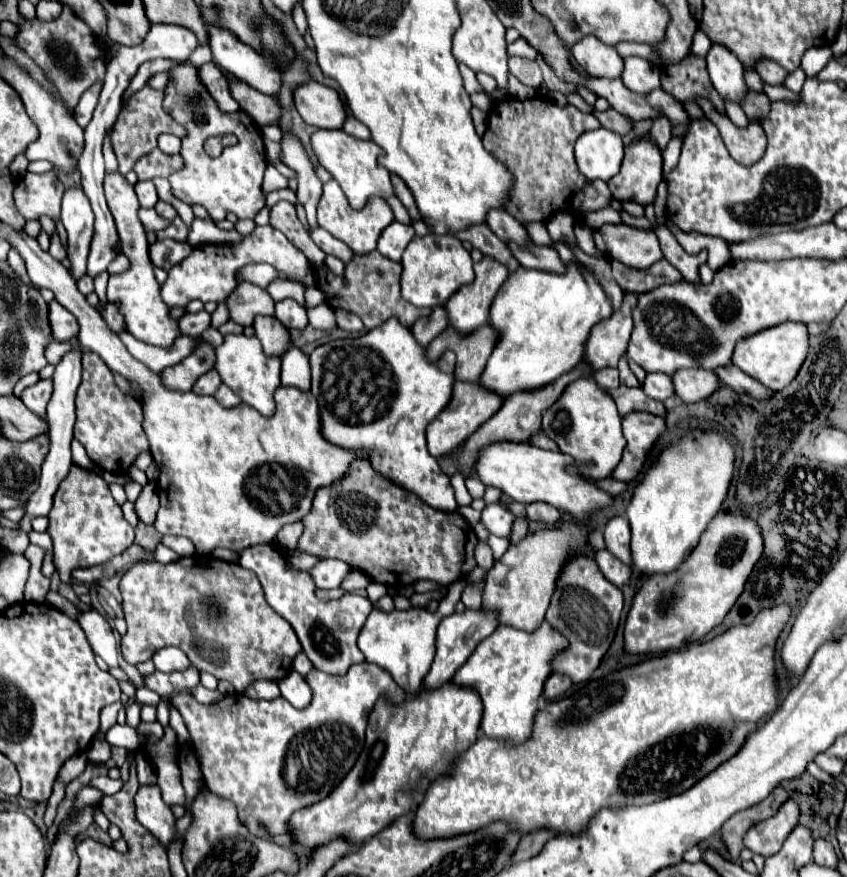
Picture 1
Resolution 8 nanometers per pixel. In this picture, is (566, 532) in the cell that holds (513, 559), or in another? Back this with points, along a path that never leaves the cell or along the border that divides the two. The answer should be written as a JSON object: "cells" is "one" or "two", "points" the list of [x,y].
{"cells":"one","points":[[537,545]]}

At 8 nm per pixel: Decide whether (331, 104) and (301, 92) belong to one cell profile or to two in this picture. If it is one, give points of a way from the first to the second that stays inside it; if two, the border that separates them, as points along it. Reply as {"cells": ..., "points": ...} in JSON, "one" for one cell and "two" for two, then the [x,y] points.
{"cells":"one","points":[[326,106]]}

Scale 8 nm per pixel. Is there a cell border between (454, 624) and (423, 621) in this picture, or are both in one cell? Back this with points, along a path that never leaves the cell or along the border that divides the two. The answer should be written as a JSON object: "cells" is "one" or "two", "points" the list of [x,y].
{"cells":"two","points":[[423,687],[423,681],[430,671],[432,660],[436,655],[436,632],[439,623],[441,619],[455,612]]}

